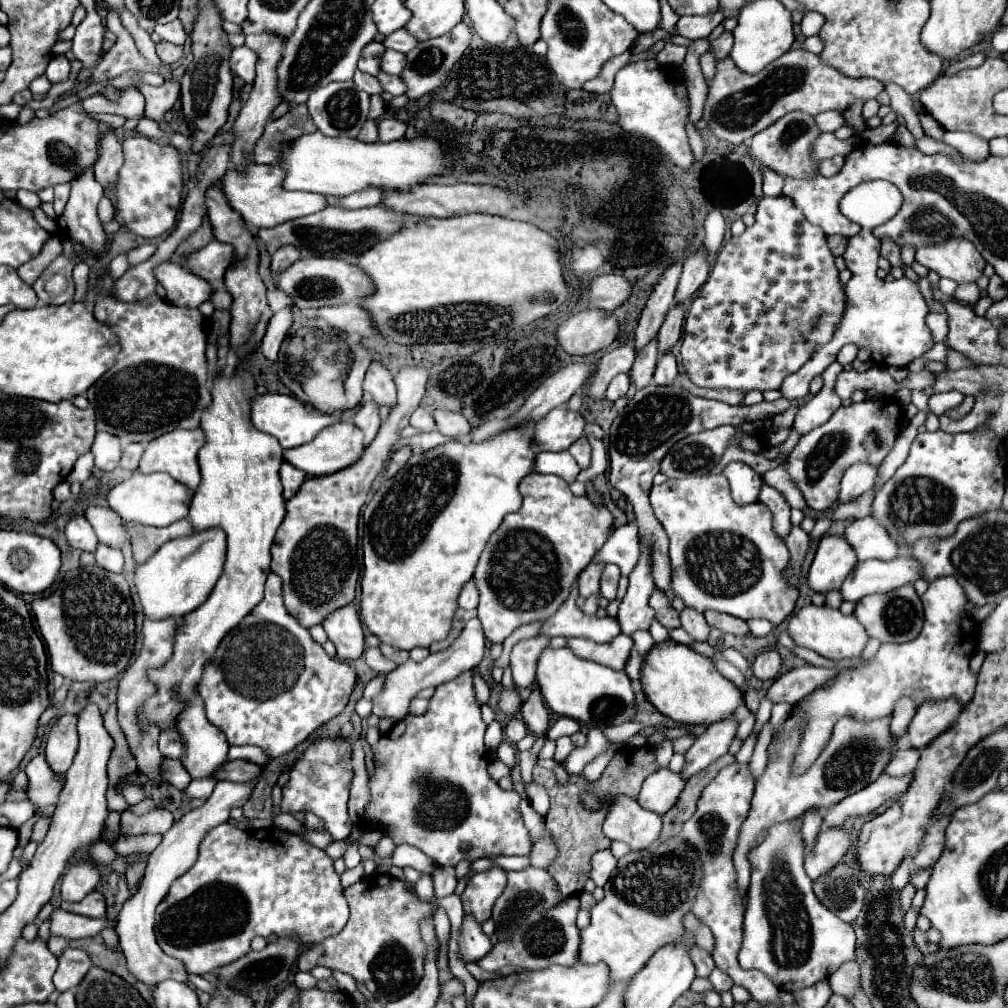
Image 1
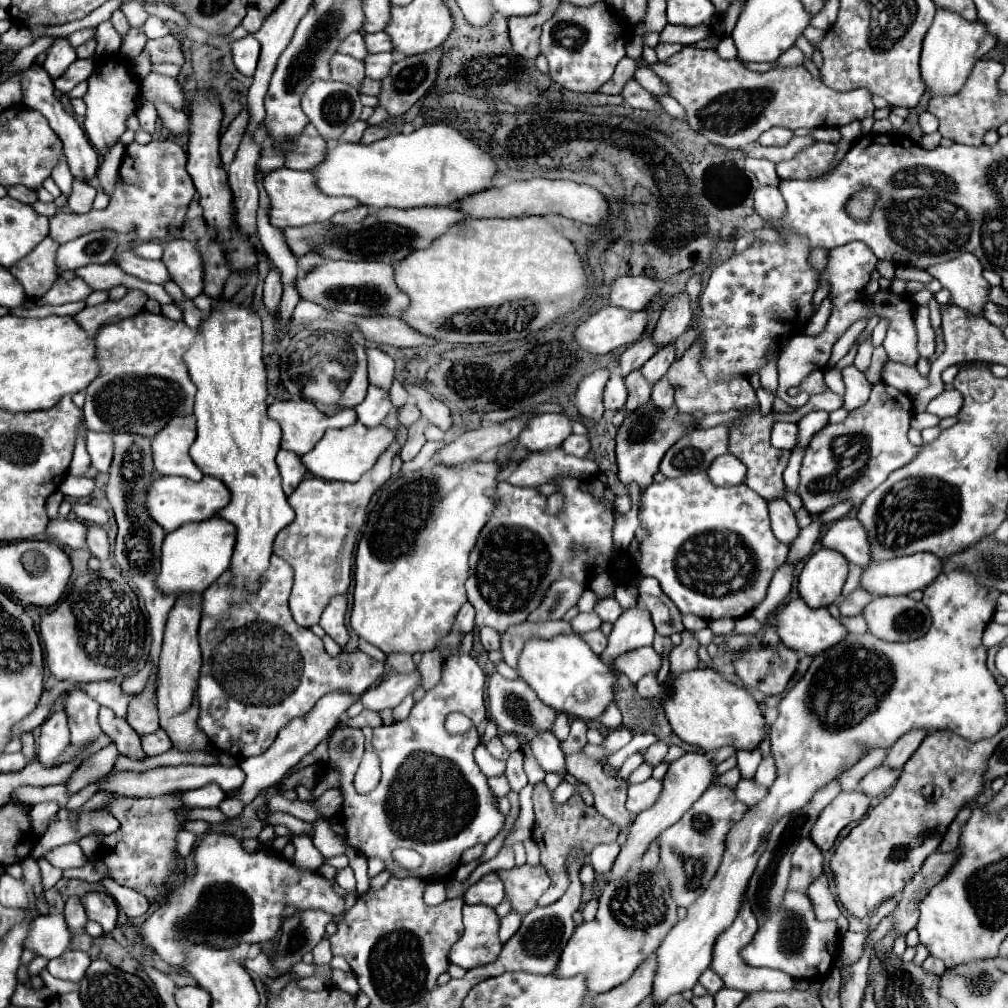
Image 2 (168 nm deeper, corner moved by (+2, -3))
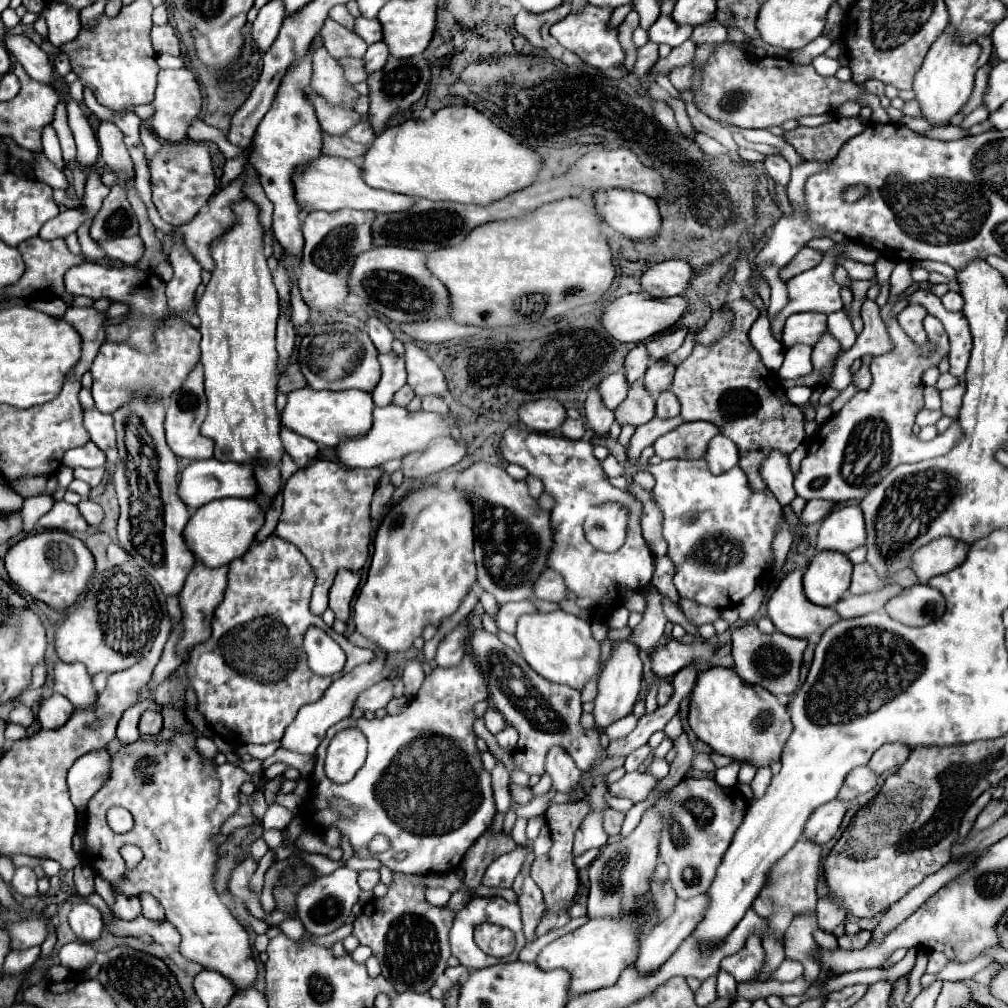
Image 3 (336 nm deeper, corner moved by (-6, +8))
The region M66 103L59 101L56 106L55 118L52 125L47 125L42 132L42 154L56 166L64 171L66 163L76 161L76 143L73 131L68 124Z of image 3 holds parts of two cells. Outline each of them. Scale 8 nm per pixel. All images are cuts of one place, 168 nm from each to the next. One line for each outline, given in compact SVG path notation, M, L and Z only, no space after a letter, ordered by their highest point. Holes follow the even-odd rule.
M59 101L59 104L57 104L52 127L54 128L60 142L63 161L66 163L73 163L76 161L76 143L73 131L70 130L70 126L67 122L68 115L65 106L65 102L62 103Z
M47 125L42 132L42 154L56 166L64 171L66 162L63 161L60 142L52 125Z

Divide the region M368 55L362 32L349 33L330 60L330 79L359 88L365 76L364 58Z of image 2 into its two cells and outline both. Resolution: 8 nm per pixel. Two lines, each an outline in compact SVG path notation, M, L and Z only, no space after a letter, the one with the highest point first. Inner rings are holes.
M362 32L349 33L349 36L344 37L341 40L341 44L338 47L338 53L347 54L364 61L366 55L368 55L367 48L365 48L365 40L363 40Z
M337 52L330 60L330 75L332 81L342 81L359 88L361 80L366 77L364 61Z

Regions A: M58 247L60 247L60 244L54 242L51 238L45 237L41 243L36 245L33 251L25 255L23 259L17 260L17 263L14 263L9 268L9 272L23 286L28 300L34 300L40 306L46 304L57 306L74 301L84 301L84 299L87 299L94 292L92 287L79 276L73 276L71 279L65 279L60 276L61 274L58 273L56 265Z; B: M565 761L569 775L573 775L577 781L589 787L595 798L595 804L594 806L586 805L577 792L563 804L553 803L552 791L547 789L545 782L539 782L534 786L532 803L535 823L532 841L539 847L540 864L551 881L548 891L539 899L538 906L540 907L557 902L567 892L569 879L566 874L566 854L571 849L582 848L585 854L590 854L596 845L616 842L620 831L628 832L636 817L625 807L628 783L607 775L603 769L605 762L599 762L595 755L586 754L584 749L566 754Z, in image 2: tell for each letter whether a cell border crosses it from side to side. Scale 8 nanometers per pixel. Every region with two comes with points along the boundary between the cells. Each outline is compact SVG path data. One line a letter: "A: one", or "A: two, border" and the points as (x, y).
A: two, border (60, 276), (48, 289), (35, 301)
B: two, border (593, 807), (607, 819), (620, 830)

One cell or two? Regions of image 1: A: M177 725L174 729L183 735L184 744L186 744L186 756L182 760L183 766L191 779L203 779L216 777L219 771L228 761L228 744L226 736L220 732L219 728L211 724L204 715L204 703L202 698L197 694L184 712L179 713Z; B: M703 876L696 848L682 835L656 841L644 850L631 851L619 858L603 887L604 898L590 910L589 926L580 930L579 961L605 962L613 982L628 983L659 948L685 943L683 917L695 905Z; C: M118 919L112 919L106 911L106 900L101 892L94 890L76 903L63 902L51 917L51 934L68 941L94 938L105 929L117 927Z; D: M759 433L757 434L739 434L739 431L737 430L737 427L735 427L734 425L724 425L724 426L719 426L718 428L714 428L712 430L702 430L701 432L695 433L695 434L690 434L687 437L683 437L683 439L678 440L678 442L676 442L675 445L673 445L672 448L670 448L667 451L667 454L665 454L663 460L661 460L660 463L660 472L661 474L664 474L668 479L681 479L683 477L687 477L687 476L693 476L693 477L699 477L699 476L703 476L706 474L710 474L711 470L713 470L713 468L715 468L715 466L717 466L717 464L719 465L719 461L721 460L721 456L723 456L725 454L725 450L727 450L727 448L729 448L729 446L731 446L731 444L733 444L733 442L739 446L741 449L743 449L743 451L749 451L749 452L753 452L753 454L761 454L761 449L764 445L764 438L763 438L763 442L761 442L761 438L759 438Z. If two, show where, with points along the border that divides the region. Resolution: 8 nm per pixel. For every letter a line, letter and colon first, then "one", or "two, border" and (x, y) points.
A: one
B: one
C: two, border (60, 908), (91, 917), (106, 914)
D: one

